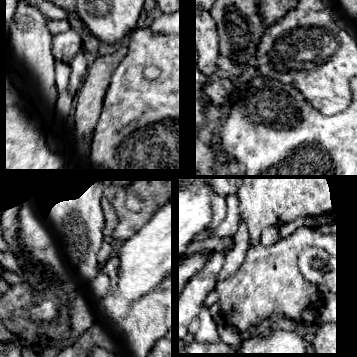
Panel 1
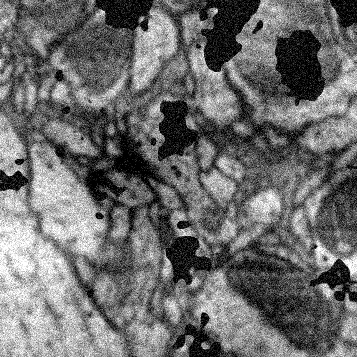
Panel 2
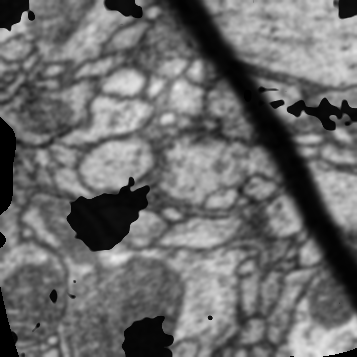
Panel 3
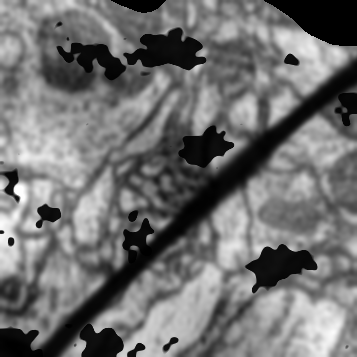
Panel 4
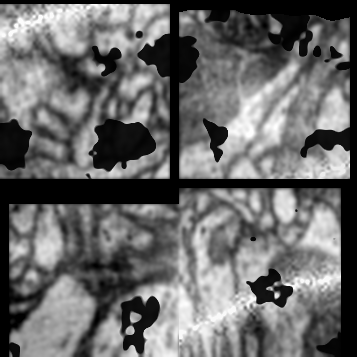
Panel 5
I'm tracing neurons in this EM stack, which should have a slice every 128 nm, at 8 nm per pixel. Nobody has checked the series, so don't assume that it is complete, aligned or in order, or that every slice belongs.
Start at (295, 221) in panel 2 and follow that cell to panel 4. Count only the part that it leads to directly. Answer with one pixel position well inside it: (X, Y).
(42, 188)

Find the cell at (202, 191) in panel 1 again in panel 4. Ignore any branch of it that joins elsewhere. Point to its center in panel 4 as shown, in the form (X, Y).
(171, 326)

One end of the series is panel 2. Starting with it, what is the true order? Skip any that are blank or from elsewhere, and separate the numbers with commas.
2, 3, 5, 4, 1

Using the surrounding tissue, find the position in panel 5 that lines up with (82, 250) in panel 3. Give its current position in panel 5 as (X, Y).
(269, 58)

